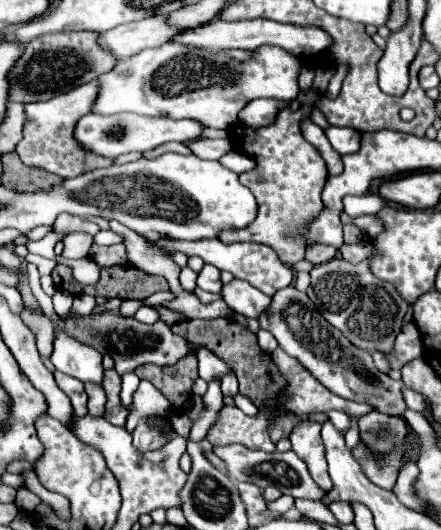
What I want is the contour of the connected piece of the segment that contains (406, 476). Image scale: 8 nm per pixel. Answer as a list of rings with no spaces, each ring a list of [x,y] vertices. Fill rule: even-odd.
[[[406,462],[406,466],[400,470],[398,480],[396,480],[396,484],[394,484],[394,494],[396,494],[402,502],[406,502],[408,508],[423,513],[424,504],[422,504],[420,500],[416,500],[416,496],[414,496],[412,490],[410,490],[410,488],[412,488],[412,482],[414,482],[414,478],[416,478],[416,474],[418,474],[416,462]]]

